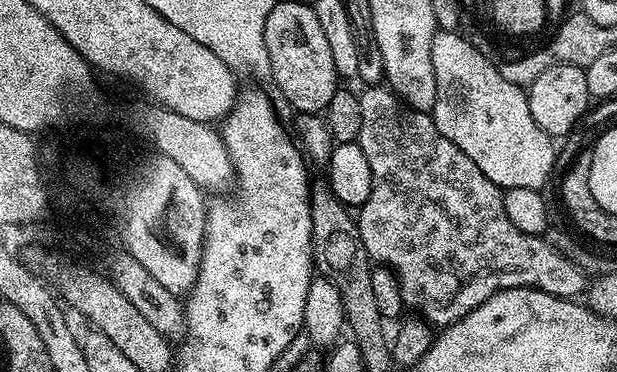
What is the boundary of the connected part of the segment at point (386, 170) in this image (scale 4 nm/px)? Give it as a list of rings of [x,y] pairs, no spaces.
[[[367,86],[362,90],[364,92],[358,93],[361,102],[361,134],[357,143],[361,146],[361,150],[365,150],[365,158],[369,161],[369,170],[373,170],[373,190],[357,212],[361,242],[365,246],[367,255],[376,265],[386,266],[394,272],[401,286],[401,298],[404,305],[412,313],[421,314],[423,320],[431,326],[437,326],[437,324],[446,326],[456,324],[465,314],[469,314],[477,306],[481,306],[481,302],[488,300],[494,292],[504,288],[540,288],[543,292],[564,298],[579,298],[586,293],[589,287],[588,273],[584,272],[582,268],[578,268],[573,262],[569,262],[569,258],[565,258],[557,250],[553,250],[553,246],[549,246],[549,242],[543,236],[525,234],[521,230],[517,230],[517,226],[513,226],[513,222],[509,222],[509,214],[505,214],[504,189],[499,188],[489,178],[485,178],[485,174],[481,174],[481,166],[477,166],[477,162],[473,162],[473,158],[469,158],[469,154],[465,154],[460,148],[453,146],[453,142],[449,142],[449,138],[445,138],[445,134],[441,134],[441,130],[437,130],[434,120],[428,113],[408,108],[391,91],[390,87]]]

